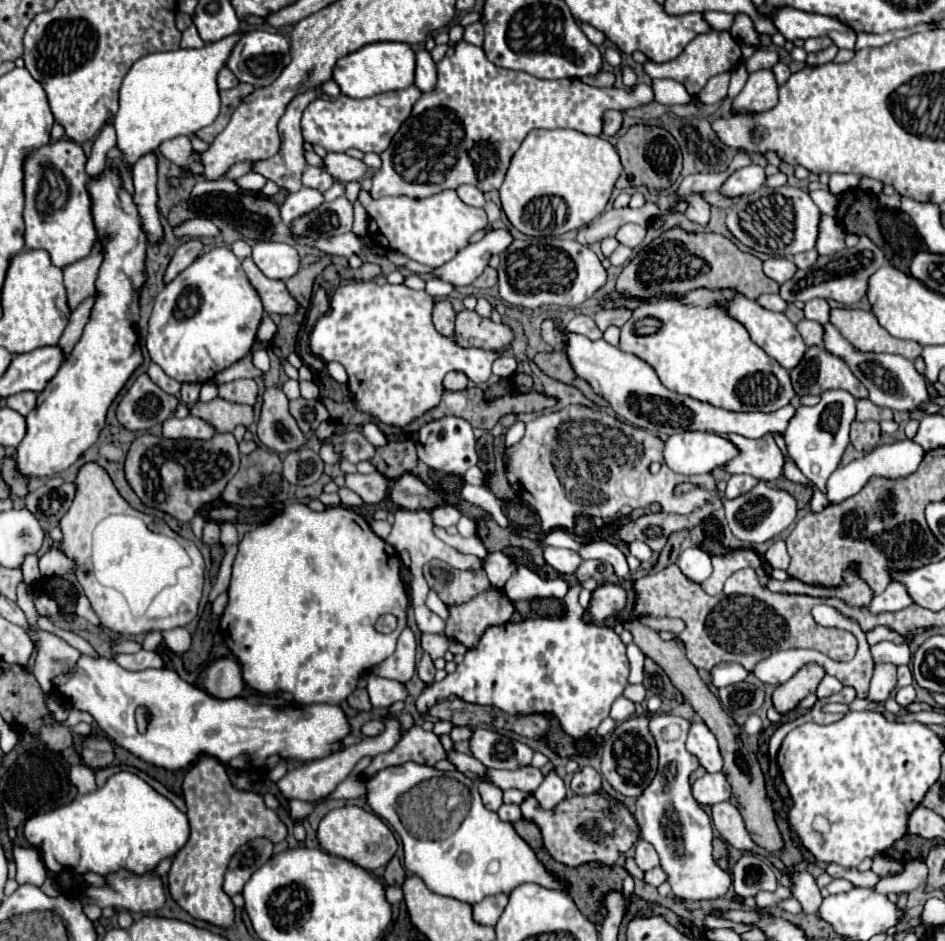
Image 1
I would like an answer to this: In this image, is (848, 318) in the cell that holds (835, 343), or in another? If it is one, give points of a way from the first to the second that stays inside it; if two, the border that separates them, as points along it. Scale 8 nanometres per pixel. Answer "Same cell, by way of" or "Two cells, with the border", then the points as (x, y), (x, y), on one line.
Two cells, with the border (829, 321), (861, 352), (898, 354), (907, 360), (914, 361)

